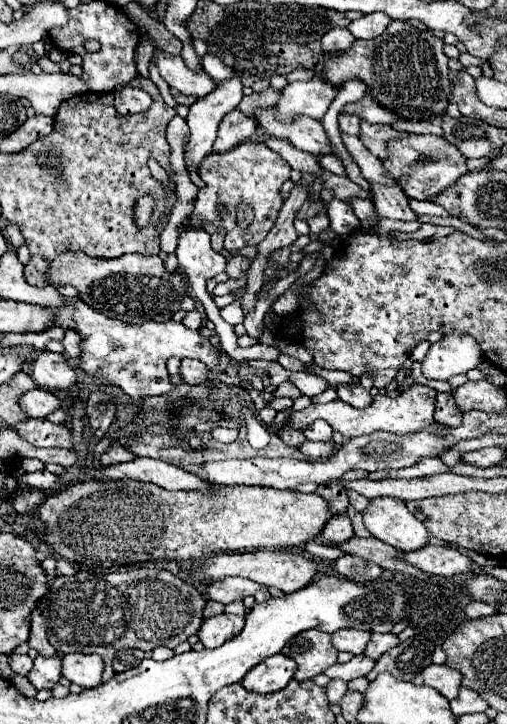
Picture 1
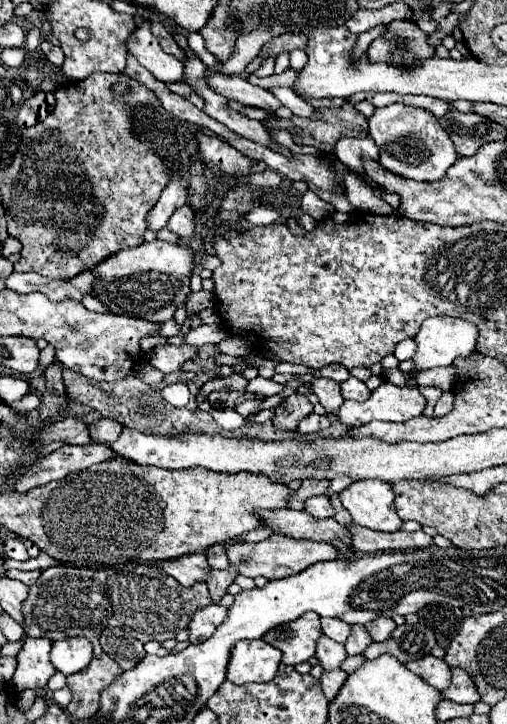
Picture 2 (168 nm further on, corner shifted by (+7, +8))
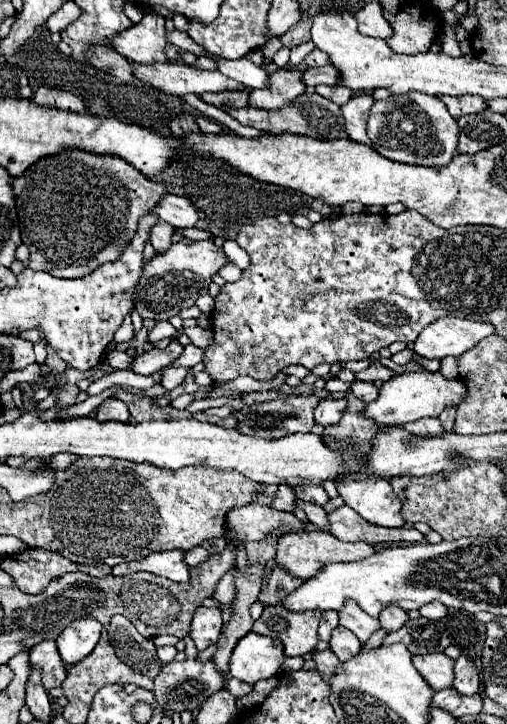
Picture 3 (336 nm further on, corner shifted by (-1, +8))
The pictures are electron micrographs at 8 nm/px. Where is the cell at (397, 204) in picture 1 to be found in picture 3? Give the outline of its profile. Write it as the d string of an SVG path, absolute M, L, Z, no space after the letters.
M354 93L350 101L340 107L346 121L346 133L356 143L368 143L366 119L368 119L372 103L374 103L372 93Z

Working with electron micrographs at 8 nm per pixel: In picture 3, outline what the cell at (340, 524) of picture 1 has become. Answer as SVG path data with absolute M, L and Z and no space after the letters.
M296 485L294 491L296 491L296 497L302 501L312 501L316 505L326 505L328 501L328 495L320 485Z

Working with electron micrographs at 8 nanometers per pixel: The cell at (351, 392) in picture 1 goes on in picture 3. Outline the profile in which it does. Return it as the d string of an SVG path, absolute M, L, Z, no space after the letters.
M354 381L354 383L352 383L352 393L354 393L358 399L362 399L364 405L372 403L372 401L380 395L378 387L376 387L374 383L368 383L368 381Z

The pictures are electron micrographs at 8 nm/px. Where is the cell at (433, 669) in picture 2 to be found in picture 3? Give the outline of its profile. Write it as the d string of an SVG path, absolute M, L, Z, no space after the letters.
M430 653L430 655L414 655L414 667L426 679L426 683L440 691L444 687L452 687L454 681L454 661L444 653Z

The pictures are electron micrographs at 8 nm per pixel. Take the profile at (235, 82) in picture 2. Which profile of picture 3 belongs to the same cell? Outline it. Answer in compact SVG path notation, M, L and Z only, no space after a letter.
M132 63L132 75L166 95L202 95L206 91L216 93L242 89L238 81L224 77L218 71L200 71L192 65L178 63Z

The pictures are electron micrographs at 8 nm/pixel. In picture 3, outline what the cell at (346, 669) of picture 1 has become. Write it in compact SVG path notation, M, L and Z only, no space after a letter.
M348 599L344 603L344 607L338 611L340 615L340 625L354 631L354 635L360 639L360 643L366 643L368 637L380 629L380 621L376 617L370 617L368 613L364 613L352 599Z

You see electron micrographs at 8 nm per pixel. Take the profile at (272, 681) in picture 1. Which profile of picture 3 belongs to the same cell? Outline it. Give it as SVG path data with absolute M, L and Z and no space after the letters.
M250 631L236 643L232 651L230 675L254 685L260 679L268 679L280 673L282 663L284 647L280 641Z

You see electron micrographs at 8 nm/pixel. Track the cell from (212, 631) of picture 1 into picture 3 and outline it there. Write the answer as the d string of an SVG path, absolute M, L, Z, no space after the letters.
M216 607L196 609L190 625L190 637L198 651L204 651L206 647L214 645L220 635L220 629L222 629L222 613Z

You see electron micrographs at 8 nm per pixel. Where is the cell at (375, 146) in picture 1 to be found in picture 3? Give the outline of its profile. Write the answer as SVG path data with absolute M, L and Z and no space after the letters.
M314 91L302 93L300 97L296 97L296 101L292 101L290 105L286 105L282 109L258 109L252 105L244 107L244 109L234 109L234 107L222 105L220 109L226 111L238 123L256 127L258 131L264 131L264 133L296 133L296 135L306 135L306 137L314 137L314 139L344 139L346 137L344 117L340 113L340 107L336 103L320 97Z

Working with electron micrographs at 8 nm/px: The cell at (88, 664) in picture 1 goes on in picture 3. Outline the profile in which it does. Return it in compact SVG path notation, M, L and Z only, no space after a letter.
M80 617L74 619L56 639L58 651L64 659L64 663L76 663L84 659L92 649L96 647L100 639L102 625L94 617Z

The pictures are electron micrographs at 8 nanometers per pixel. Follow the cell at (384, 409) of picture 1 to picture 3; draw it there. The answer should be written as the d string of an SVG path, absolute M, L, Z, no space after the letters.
M416 371L392 377L380 389L380 397L366 405L366 417L380 425L402 425L424 417L438 417L444 407L458 407L468 393L468 385L462 379L446 379L440 371Z

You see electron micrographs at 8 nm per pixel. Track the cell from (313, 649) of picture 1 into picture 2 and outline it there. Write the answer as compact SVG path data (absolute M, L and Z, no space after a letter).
M310 611L288 625L280 625L280 629L272 629L272 633L264 635L264 641L282 651L284 665L298 665L316 653L316 643L320 637L320 617Z

